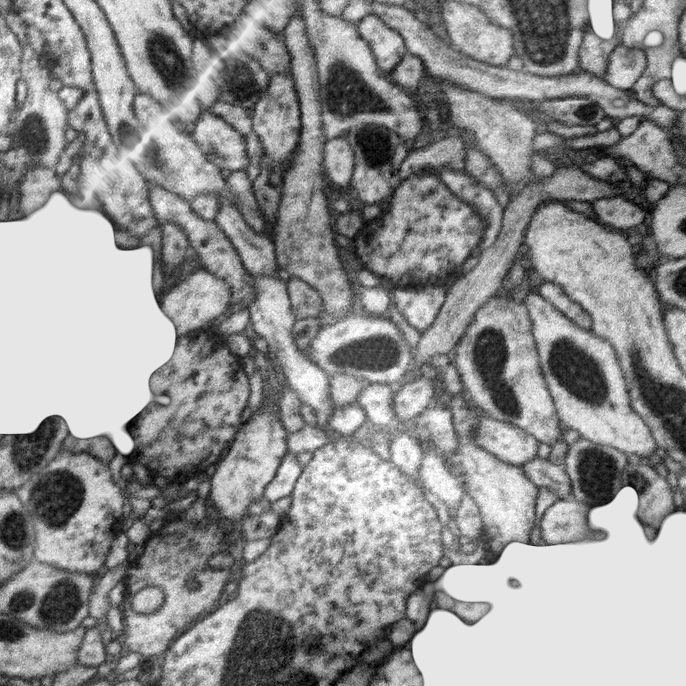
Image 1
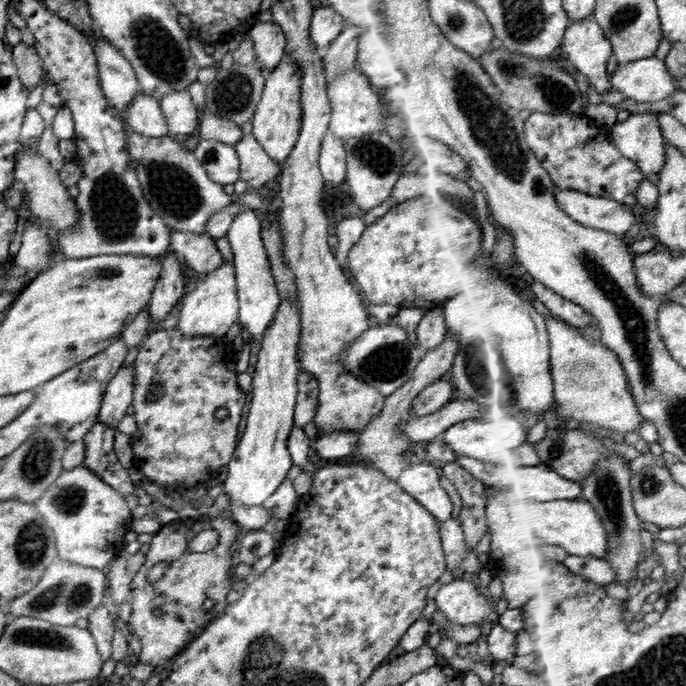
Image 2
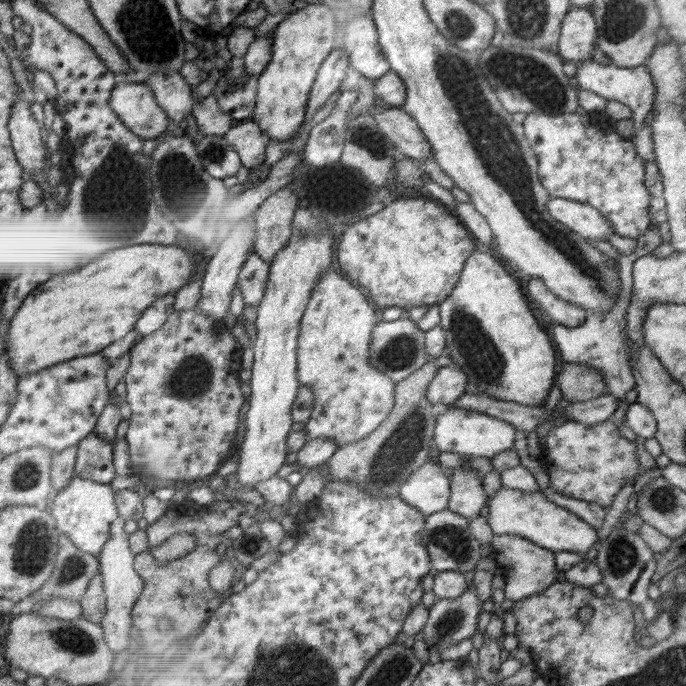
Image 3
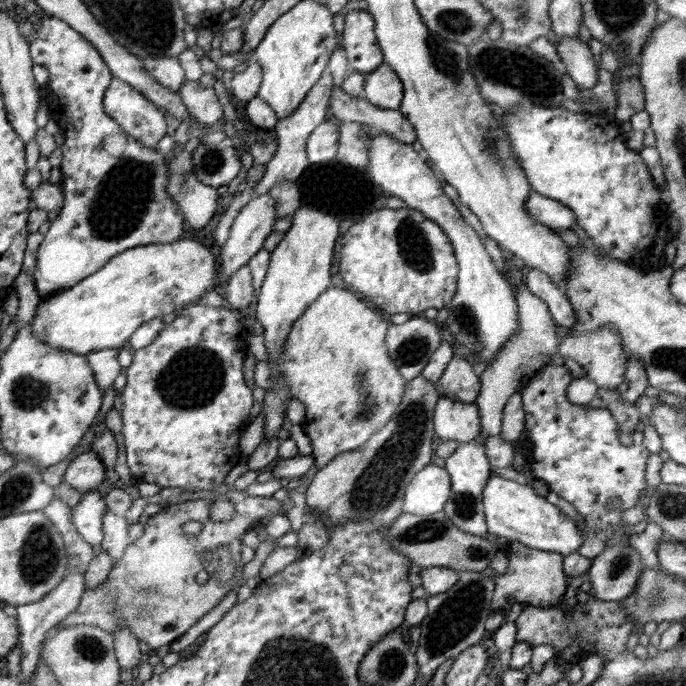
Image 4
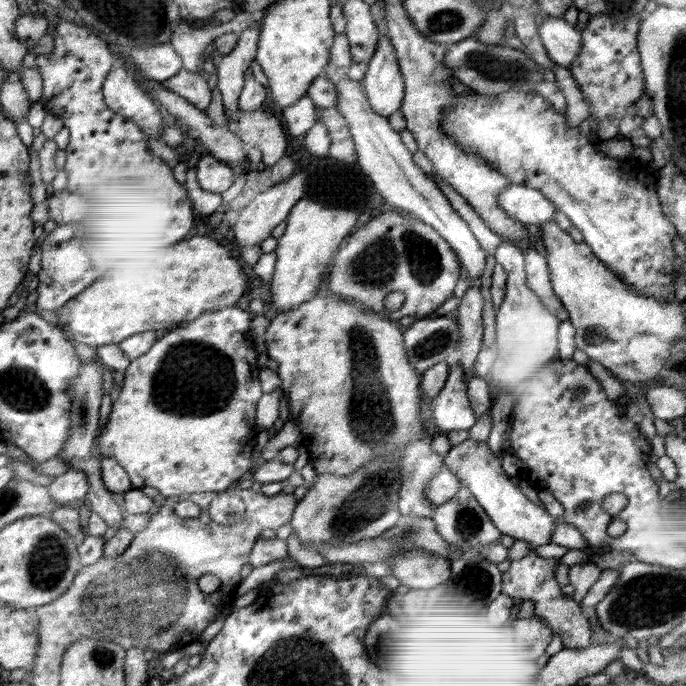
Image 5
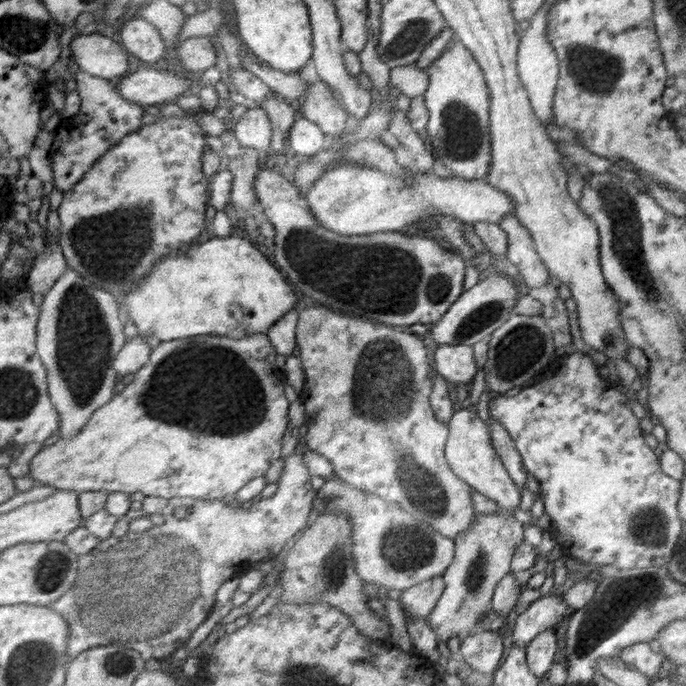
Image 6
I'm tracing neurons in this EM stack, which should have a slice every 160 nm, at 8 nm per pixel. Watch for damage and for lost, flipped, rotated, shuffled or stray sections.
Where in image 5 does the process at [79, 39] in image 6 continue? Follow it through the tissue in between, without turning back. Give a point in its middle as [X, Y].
[122, 93]

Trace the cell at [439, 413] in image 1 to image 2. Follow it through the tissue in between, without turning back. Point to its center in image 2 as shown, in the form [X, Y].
[539, 483]

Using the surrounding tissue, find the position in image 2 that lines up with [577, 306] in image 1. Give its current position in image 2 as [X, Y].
[581, 311]

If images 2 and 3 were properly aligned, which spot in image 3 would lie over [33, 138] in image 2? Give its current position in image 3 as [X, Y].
[31, 132]

